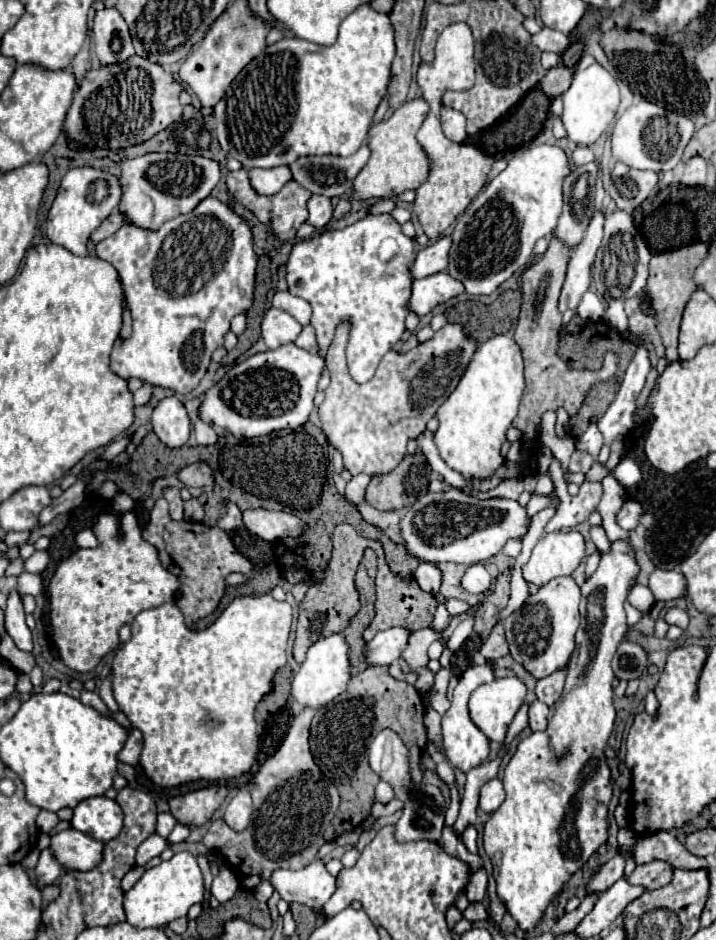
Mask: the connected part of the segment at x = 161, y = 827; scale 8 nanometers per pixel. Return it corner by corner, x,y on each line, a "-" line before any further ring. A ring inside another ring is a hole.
158,814
158,828
156,828
156,834
168,836
174,826
176,826
176,818
174,818
172,814

